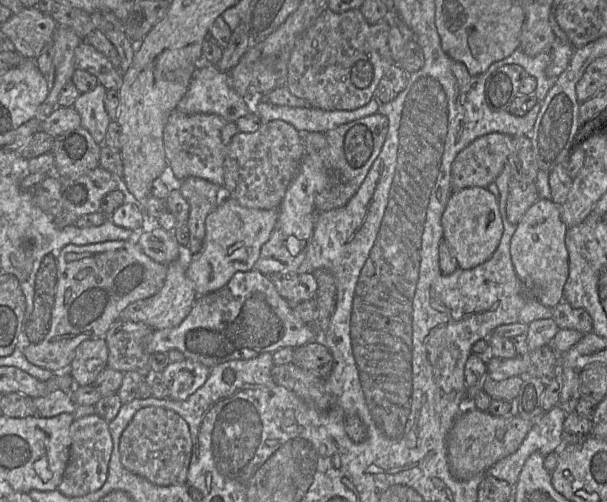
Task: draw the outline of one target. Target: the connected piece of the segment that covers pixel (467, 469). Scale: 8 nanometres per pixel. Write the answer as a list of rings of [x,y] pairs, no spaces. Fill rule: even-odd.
[[[477,408],[459,413],[447,437],[449,469],[457,480],[468,480],[486,471],[499,460],[513,454],[521,445],[535,421],[520,416],[493,416]]]

